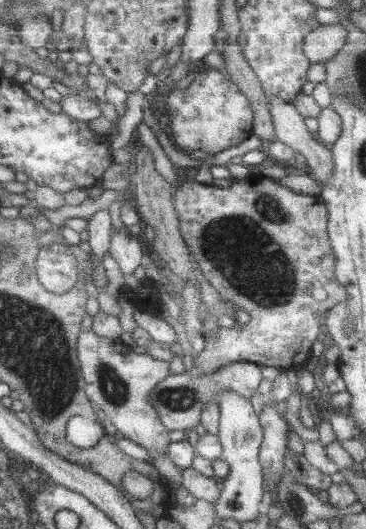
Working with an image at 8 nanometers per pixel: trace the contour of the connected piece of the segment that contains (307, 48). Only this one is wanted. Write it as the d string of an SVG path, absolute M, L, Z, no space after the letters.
M321 24L304 38L303 52L311 64L328 63L345 46L347 31L339 24Z

